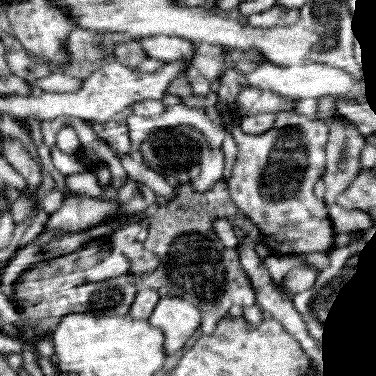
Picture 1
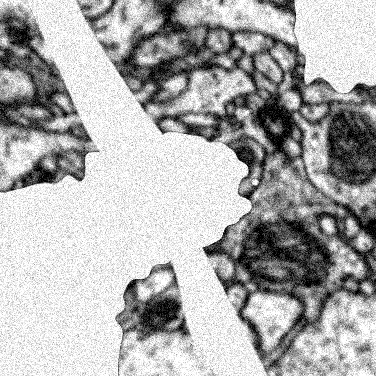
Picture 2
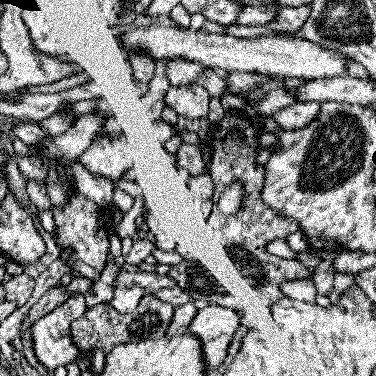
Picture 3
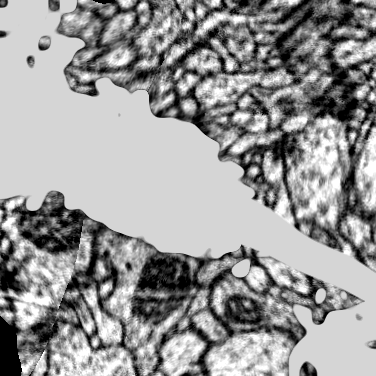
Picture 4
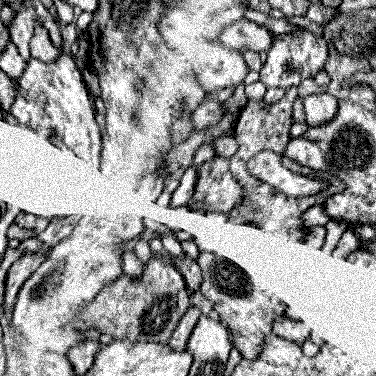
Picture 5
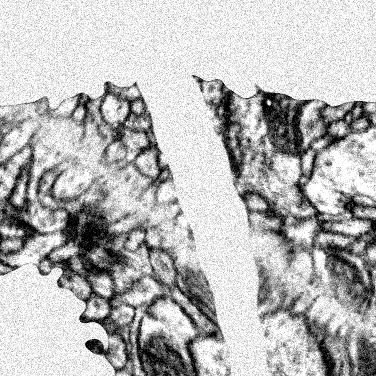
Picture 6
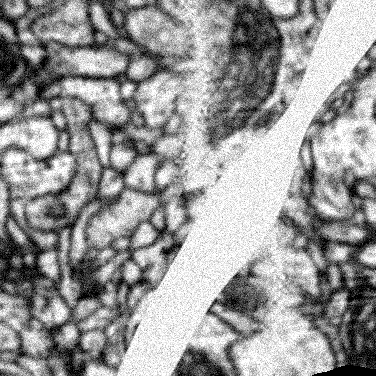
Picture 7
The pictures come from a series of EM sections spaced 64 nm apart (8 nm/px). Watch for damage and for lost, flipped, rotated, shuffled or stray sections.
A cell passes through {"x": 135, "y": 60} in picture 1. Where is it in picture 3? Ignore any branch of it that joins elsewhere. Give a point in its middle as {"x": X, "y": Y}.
{"x": 143, "y": 68}

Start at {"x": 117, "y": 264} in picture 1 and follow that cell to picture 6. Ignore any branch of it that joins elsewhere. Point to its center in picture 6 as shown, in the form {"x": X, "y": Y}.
{"x": 270, "y": 222}

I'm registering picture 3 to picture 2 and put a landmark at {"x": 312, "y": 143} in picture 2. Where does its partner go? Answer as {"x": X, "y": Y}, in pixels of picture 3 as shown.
{"x": 283, "y": 155}

